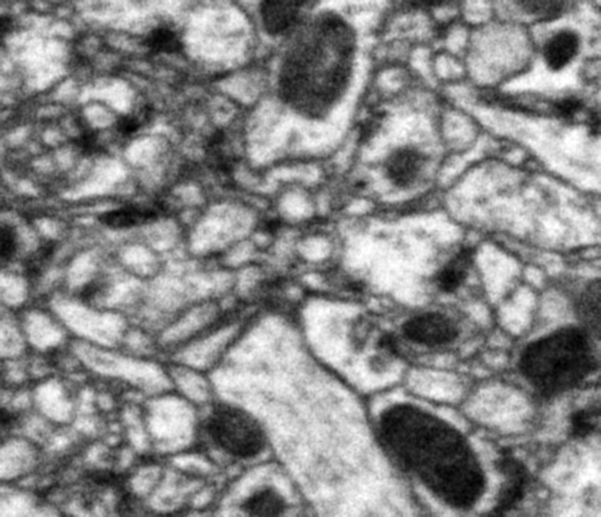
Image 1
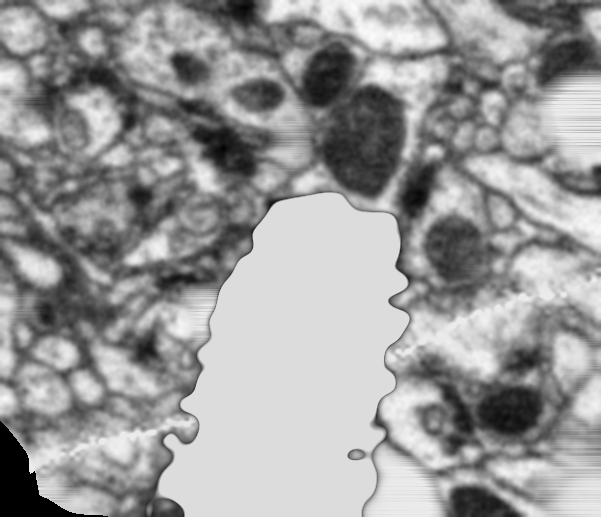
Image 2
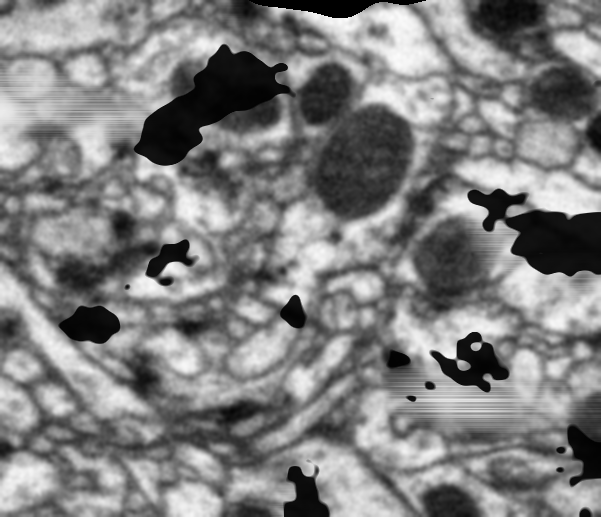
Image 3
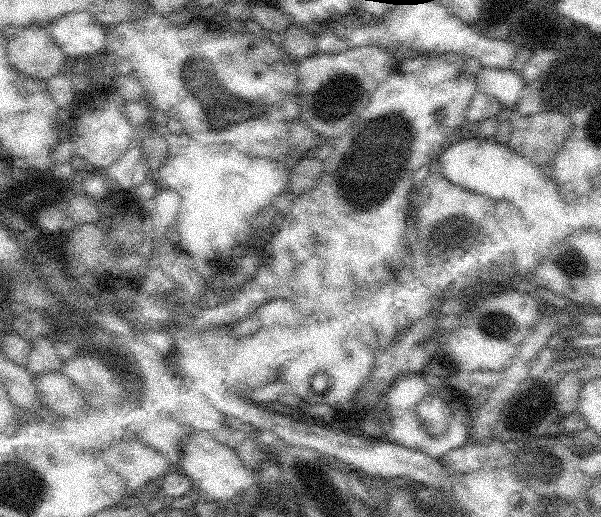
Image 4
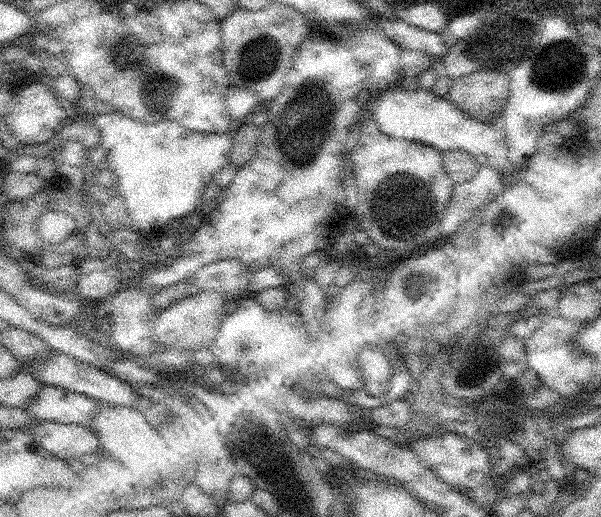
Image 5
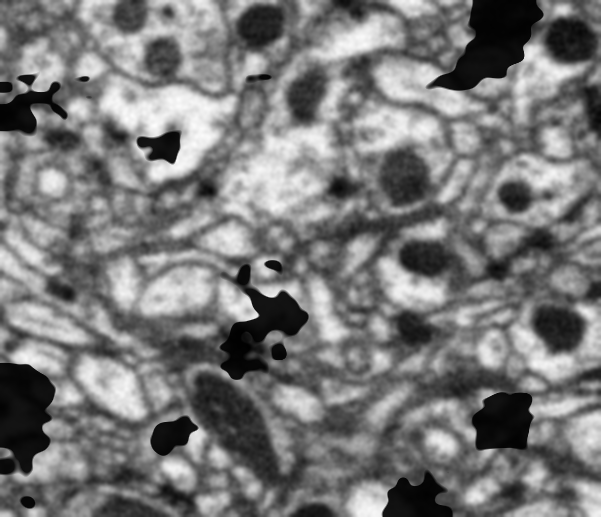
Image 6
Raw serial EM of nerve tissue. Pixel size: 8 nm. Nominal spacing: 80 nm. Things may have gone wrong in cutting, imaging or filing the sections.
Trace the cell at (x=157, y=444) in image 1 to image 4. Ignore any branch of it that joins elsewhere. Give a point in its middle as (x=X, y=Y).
(x=215, y=468)

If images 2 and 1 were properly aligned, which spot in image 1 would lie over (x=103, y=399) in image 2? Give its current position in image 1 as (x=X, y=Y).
(x=50, y=336)

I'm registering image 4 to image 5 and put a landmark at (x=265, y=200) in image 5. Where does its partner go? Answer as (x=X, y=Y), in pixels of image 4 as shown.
(x=325, y=236)

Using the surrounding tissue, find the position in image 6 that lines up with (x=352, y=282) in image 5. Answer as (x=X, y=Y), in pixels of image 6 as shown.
(x=351, y=249)

